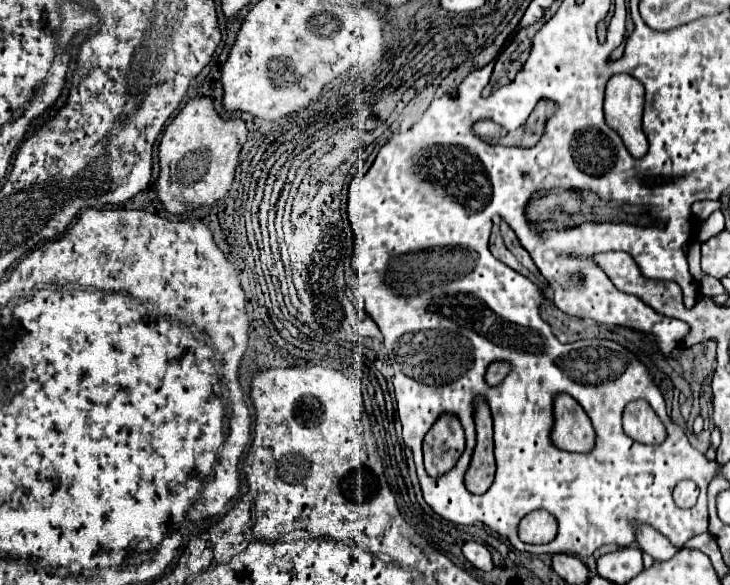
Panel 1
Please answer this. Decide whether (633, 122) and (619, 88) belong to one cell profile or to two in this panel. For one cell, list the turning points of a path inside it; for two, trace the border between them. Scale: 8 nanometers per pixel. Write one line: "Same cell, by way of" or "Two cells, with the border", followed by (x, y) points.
Same cell, by way of (624, 119)

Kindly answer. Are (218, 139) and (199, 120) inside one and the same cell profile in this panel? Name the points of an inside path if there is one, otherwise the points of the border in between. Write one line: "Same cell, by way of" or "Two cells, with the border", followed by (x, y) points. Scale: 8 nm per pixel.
Same cell, by way of (208, 128)

